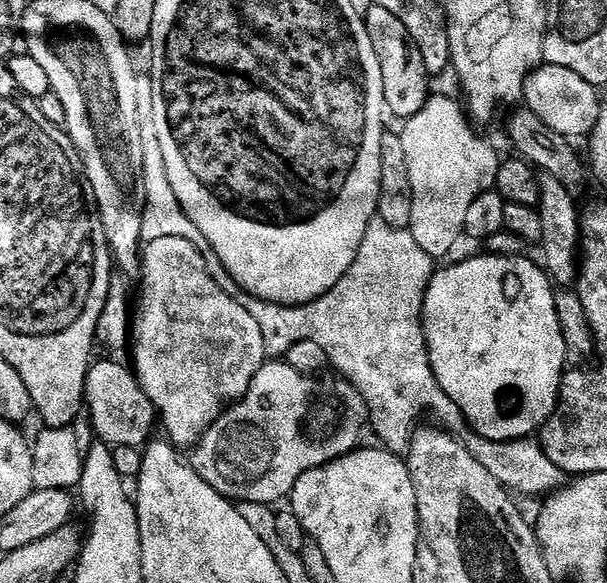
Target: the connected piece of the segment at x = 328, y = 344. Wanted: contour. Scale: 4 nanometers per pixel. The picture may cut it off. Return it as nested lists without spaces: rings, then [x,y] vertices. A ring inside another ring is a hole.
[[[375,216],[370,227],[366,227],[362,247],[358,247],[358,255],[350,271],[346,271],[346,275],[342,275],[342,279],[338,279],[338,283],[334,283],[334,287],[326,295],[305,305],[275,305],[247,295],[241,296],[239,300],[242,307],[246,307],[250,315],[254,315],[258,327],[262,327],[264,351],[269,358],[287,358],[290,347],[303,341],[318,343],[318,347],[326,351],[329,366],[333,370],[336,368],[356,388],[353,390],[364,398],[368,406],[367,420],[370,422],[370,429],[376,432],[376,437],[380,440],[377,442],[391,453],[407,454],[413,433],[423,422],[420,420],[424,413],[429,413],[436,420],[433,422],[459,439],[468,448],[470,455],[474,455],[474,459],[478,459],[478,463],[482,463],[482,467],[486,467],[486,471],[490,471],[490,475],[494,475],[494,479],[498,479],[498,483],[505,489],[516,495],[525,493],[528,497],[541,496],[540,498],[555,493],[565,484],[566,475],[554,463],[550,463],[540,444],[532,439],[491,441],[478,435],[465,421],[462,411],[450,399],[450,395],[442,391],[432,370],[432,356],[428,354],[424,334],[424,300],[432,282],[432,274],[437,268],[437,262],[426,255],[426,251],[422,251],[422,246],[414,240],[411,231],[392,227],[380,216]]]

